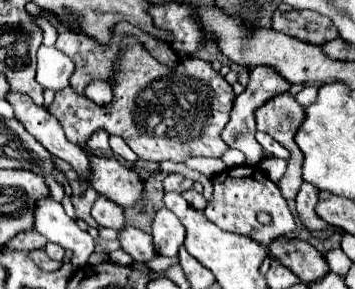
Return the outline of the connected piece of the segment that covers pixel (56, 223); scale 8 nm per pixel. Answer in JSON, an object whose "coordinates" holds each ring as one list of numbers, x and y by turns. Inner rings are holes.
{"coordinates":[[41,197,35,205,35,231,47,237,47,241,71,251,73,267,83,267,93,253,93,237,79,229,79,225,65,213,63,205,53,197]]}

